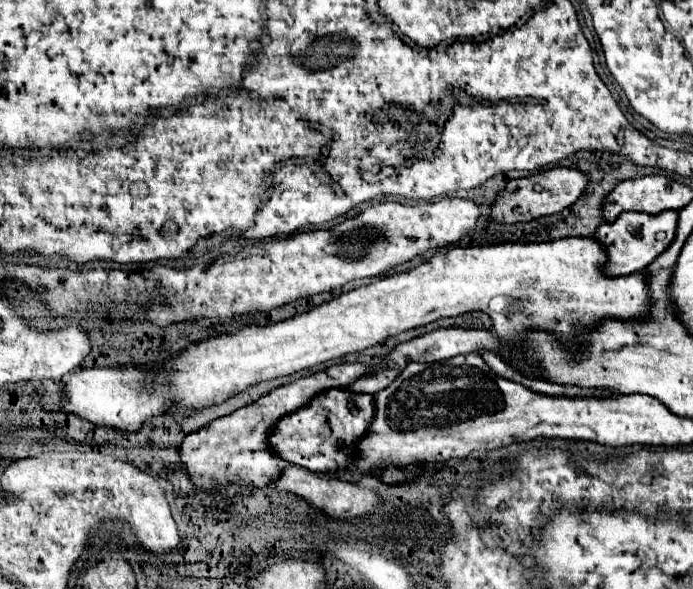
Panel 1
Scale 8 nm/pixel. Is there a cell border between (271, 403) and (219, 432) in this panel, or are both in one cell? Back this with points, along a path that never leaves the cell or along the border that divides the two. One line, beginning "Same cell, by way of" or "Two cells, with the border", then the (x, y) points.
Same cell, by way of (264, 409)

